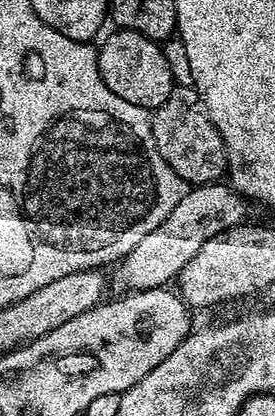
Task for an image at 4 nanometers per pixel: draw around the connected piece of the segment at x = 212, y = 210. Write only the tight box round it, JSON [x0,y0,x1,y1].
[110,184,249,291]

